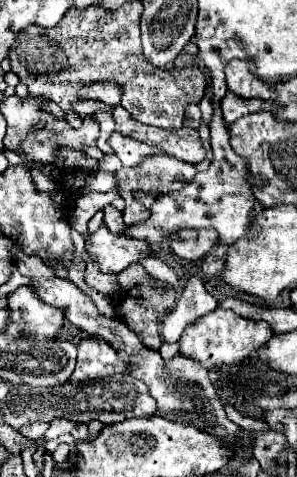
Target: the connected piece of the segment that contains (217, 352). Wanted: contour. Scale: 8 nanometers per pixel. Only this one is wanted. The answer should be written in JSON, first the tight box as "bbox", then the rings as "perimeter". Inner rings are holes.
{"bbox":[179,307,273,369],"perimeter":[[[217,307],[215,311],[203,315],[195,323],[187,325],[187,329],[183,331],[183,335],[179,339],[179,355],[193,359],[207,369],[211,369],[211,367],[237,367],[243,361],[247,361],[249,355],[257,347],[265,345],[271,335],[273,335],[273,331],[269,329],[267,323],[241,319],[237,313]]]}

